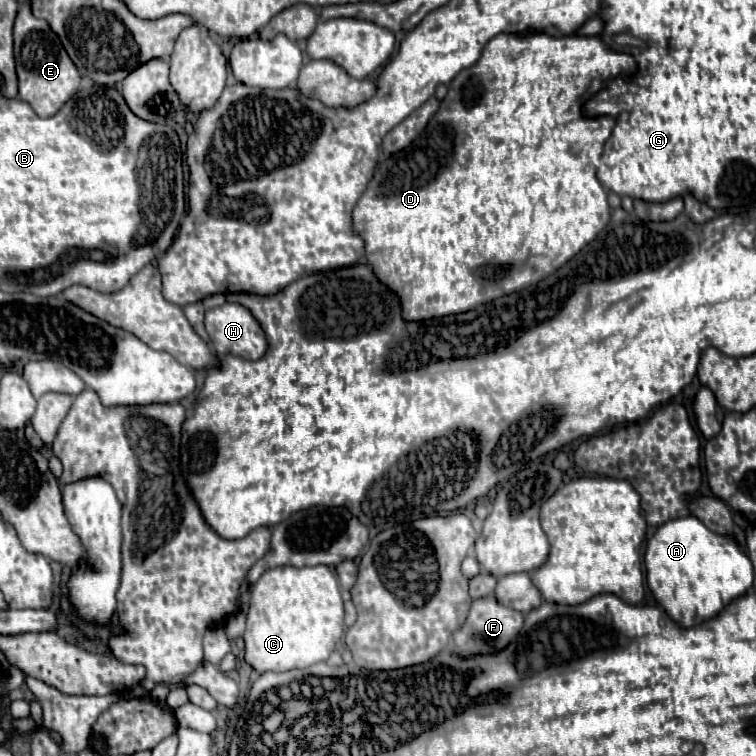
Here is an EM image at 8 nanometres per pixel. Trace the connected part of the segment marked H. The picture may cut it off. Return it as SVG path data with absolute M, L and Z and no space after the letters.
M225 303L221 307L209 309L205 313L205 329L209 333L211 345L219 355L237 355L243 359L261 359L267 351L267 339L265 331L259 325L259 321L253 317L253 313L243 307L241 303Z

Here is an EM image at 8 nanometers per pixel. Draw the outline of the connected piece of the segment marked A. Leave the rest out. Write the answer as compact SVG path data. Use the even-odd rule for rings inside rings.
M693 515L671 519L657 529L645 549L645 569L653 597L683 629L719 615L753 585L753 565L739 543L709 531Z

